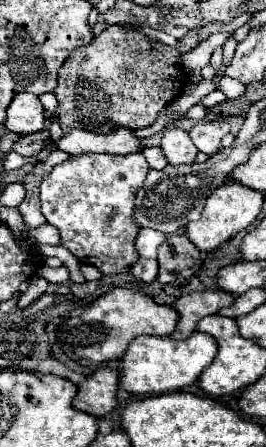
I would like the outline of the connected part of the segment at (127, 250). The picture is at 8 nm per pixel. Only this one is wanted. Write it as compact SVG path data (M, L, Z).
M142 153L70 157L56 165L40 185L42 215L60 229L62 247L70 249L80 263L96 265L104 275L120 273L138 261L134 239L140 229L132 221L132 211L134 195L142 187L146 173L148 163Z

